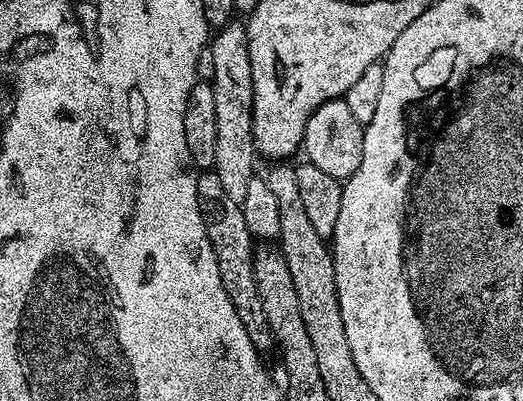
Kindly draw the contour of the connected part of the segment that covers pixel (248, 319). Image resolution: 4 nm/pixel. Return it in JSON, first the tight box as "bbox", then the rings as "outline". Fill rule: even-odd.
{"bbox":[196,171,276,351],"outline":[[[204,171],[197,176],[196,194],[198,211],[202,215],[202,223],[212,244],[214,259],[218,263],[218,275],[222,275],[222,288],[226,290],[226,295],[230,295],[230,303],[234,303],[234,311],[238,311],[238,319],[242,319],[242,327],[246,327],[250,343],[254,343],[257,351],[275,350],[276,337],[266,319],[266,311],[262,311],[262,295],[258,295],[258,283],[254,281],[254,238],[246,227],[246,218],[240,210],[240,202],[226,195],[225,189],[222,188],[222,179],[218,179],[215,171]]]}

